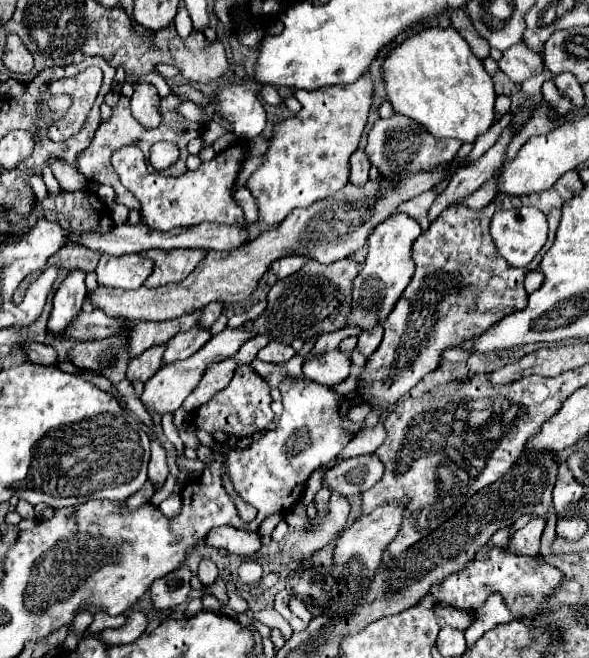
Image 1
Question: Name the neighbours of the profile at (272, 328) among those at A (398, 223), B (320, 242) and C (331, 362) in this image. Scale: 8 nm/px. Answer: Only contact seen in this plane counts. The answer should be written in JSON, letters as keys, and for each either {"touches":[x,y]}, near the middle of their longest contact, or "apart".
{"A":{"touches":[352,294]},"B":{"touches":[327,263]},"C":"apart"}

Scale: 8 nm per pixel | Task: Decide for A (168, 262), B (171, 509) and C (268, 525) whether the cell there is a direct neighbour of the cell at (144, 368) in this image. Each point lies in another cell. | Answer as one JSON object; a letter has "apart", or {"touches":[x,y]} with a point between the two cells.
{"A":"apart","B":"apart","C":"apart"}

